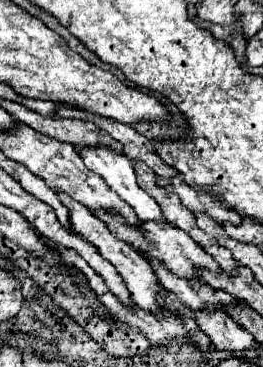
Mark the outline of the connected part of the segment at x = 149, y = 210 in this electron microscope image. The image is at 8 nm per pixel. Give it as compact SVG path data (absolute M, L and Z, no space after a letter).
M91 147L81 149L79 155L83 157L87 169L97 173L111 191L119 193L119 197L133 207L133 211L143 223L145 221L167 223L159 203L137 185L133 163L123 153L103 147Z

